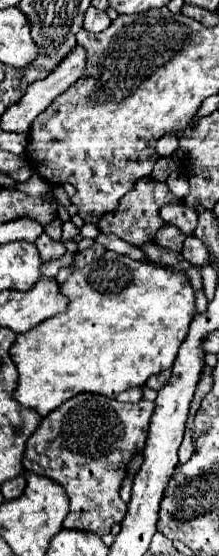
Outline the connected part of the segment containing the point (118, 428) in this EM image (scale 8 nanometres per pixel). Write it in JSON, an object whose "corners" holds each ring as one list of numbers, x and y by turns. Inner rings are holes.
{"corners":[[81,394,81,398,71,398,61,406,61,410,53,410,49,418,41,420,41,426,25,444,23,468,27,472,45,476,57,484,61,484,69,496,69,514,63,520,63,528,67,530,85,530,105,536,111,532,113,524,119,524,125,518,127,504,119,496,121,482,125,478,125,466,133,458,135,452,141,452,147,440,149,420,155,410,155,402,139,400,135,404,121,404,113,398,101,398,99,394]]}

